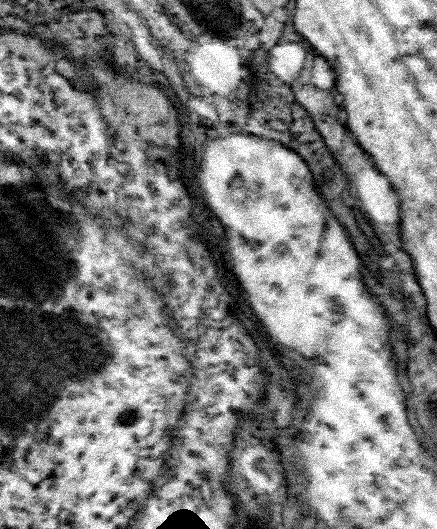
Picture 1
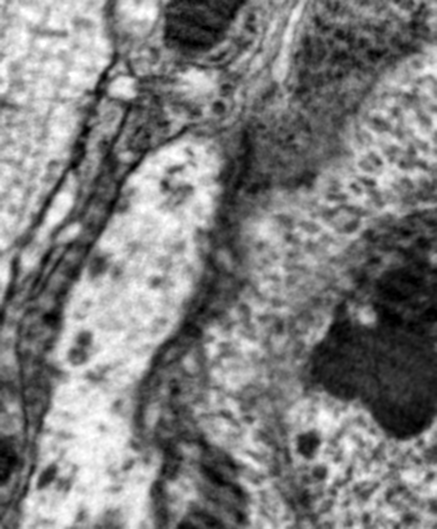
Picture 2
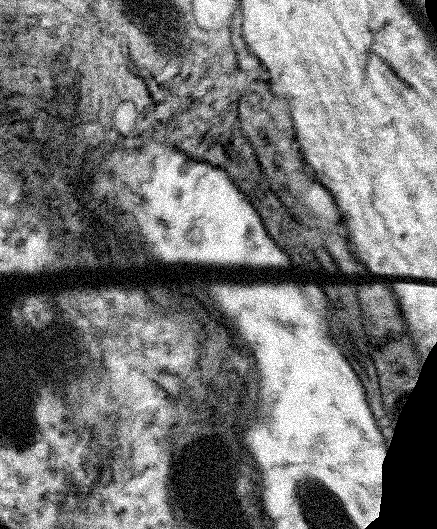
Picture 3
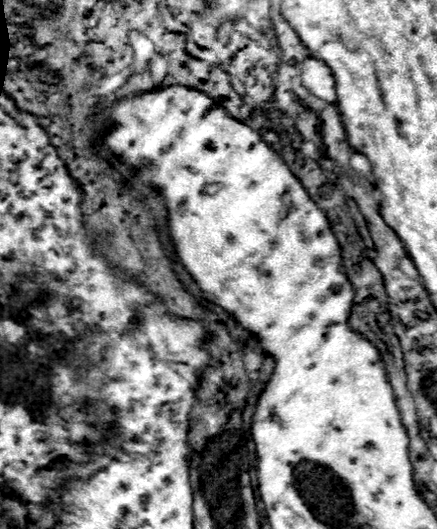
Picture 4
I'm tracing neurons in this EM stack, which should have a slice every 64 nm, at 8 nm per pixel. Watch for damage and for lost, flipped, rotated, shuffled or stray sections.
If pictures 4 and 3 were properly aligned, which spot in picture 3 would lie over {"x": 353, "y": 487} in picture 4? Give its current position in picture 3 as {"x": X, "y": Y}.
{"x": 345, "y": 505}

